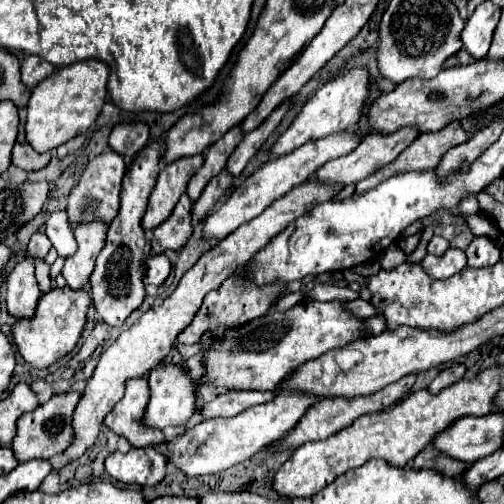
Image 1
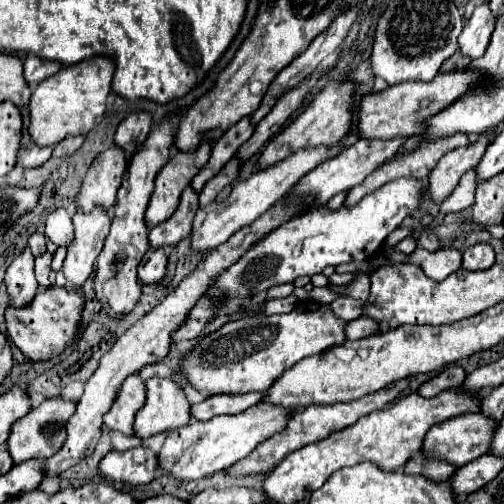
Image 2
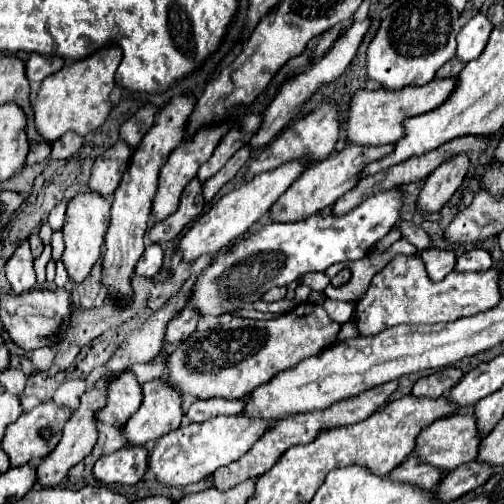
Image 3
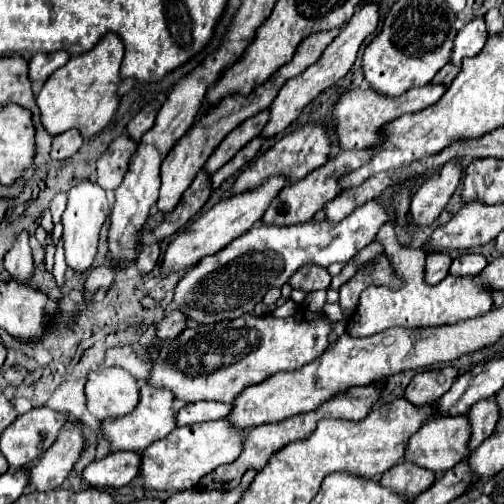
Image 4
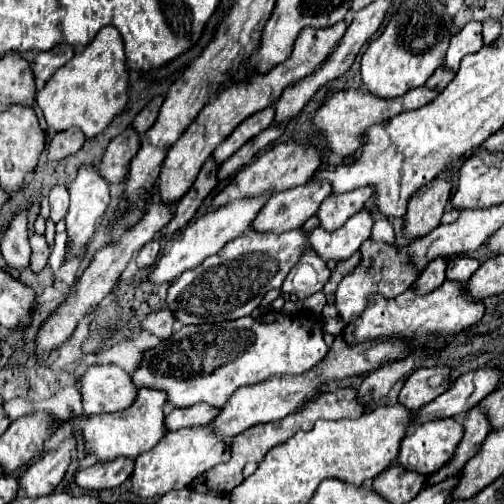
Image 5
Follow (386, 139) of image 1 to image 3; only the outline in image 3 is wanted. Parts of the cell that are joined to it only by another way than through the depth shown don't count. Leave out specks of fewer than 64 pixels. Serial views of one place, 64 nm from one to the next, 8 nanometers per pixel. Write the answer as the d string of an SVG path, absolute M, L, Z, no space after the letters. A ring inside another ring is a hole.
M348 144L344 150L336 152L336 156L328 156L328 160L322 160L320 164L312 164L270 208L270 220L272 222L296 222L304 220L312 214L318 214L326 206L334 204L344 192L352 190L358 182L356 176L360 174L360 168L364 164L370 164L372 160L380 160L380 156L388 156L392 152L392 144L376 146L376 148L360 148L356 144Z

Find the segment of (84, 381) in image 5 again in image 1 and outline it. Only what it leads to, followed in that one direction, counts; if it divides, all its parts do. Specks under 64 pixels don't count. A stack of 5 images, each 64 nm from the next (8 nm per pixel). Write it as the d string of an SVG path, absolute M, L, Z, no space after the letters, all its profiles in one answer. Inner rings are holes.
M146 376L132 378L126 384L124 398L108 412L104 422L118 436L126 438L134 448L162 444L166 438L160 428L144 428L144 424L140 424L146 406L148 406L148 378Z

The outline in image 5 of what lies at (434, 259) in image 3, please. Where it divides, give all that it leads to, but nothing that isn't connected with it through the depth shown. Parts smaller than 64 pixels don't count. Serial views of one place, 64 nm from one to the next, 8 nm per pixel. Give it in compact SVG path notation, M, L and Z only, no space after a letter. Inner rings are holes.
M434 260L432 264L428 264L428 268L424 268L424 272L418 276L416 280L416 292L418 294L426 294L436 290L444 280L444 272L446 272L446 260Z

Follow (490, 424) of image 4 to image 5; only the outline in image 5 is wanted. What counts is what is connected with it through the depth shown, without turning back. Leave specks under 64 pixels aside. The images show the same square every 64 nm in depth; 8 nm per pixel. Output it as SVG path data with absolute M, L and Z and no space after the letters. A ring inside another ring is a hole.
M474 406L472 410L468 410L468 414L462 418L464 420L464 438L454 454L454 458L440 470L428 476L428 484L436 484L440 480L444 480L450 474L456 474L458 470L464 468L464 464L480 450L480 444L486 440L486 436L490 434L492 426L488 424L488 416L480 406Z

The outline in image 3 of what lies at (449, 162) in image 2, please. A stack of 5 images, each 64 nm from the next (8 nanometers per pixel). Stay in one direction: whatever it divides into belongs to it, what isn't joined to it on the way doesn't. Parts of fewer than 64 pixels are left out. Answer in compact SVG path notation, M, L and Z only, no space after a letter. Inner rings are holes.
M456 154L444 160L428 178L418 198L418 212L440 212L440 208L452 198L458 186L464 182L470 168L468 154Z

